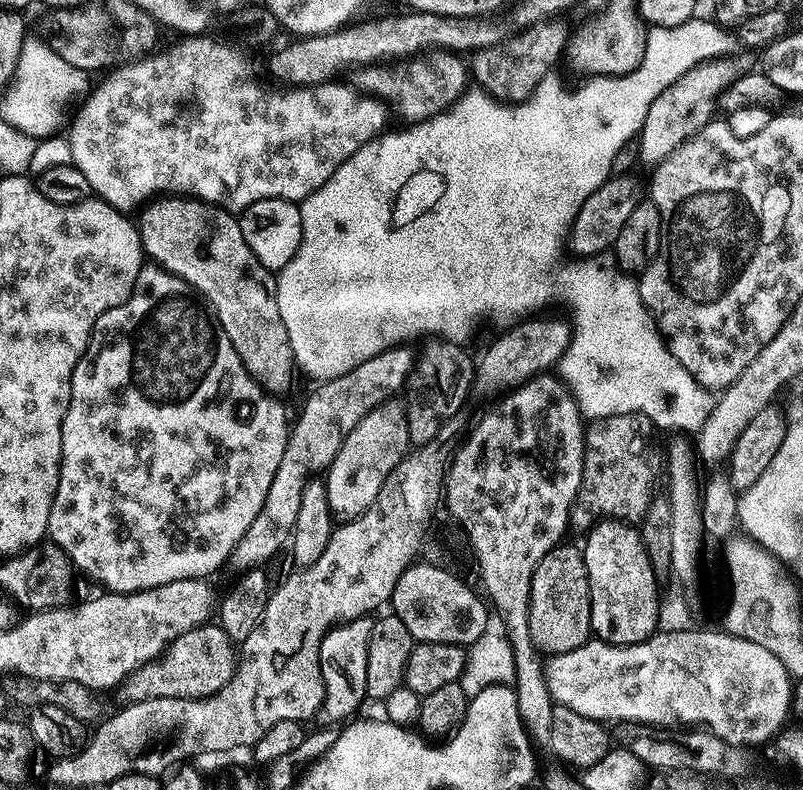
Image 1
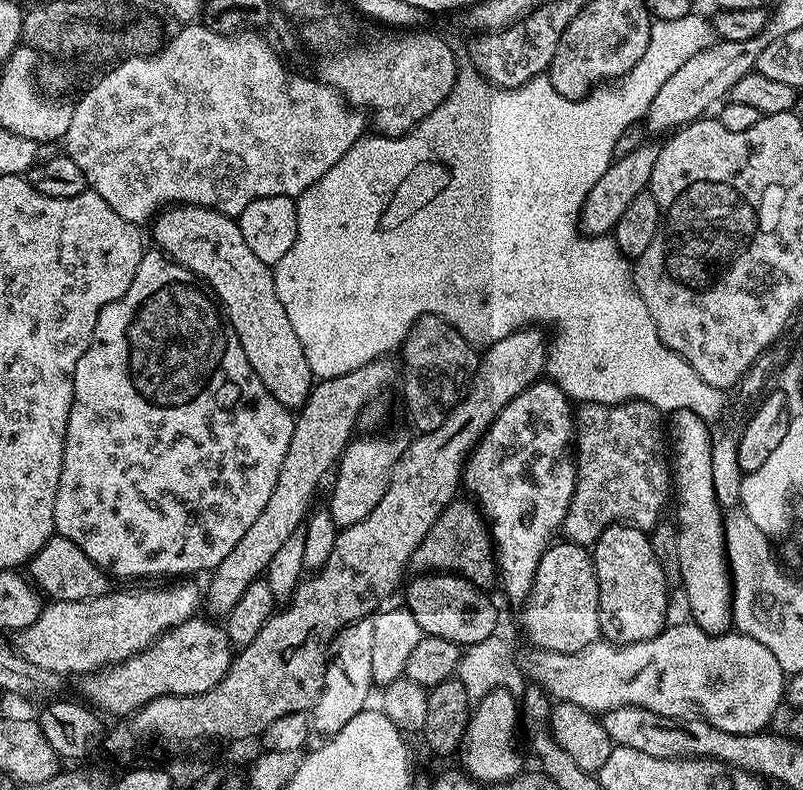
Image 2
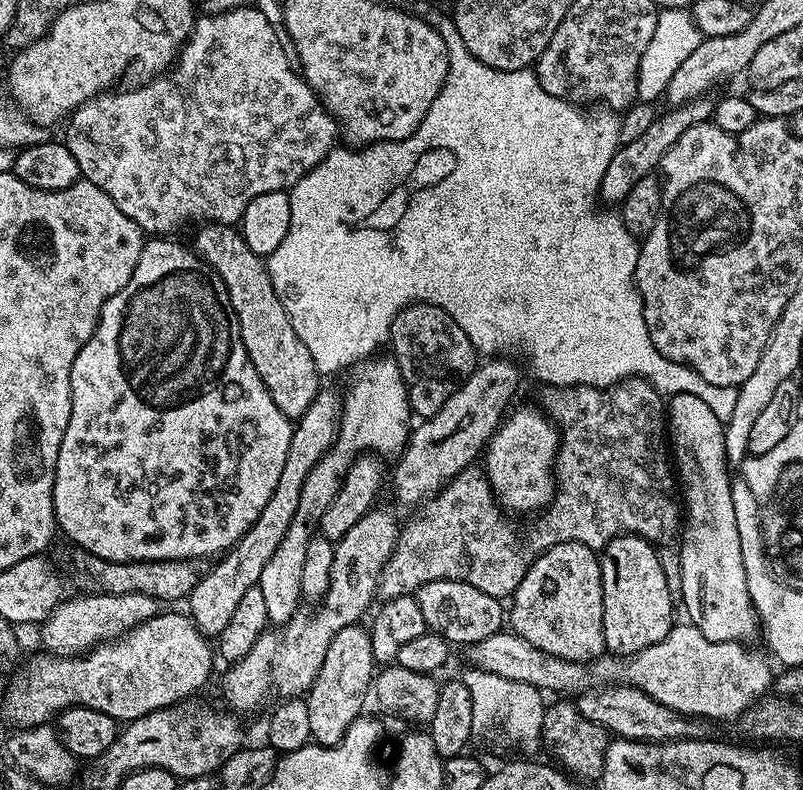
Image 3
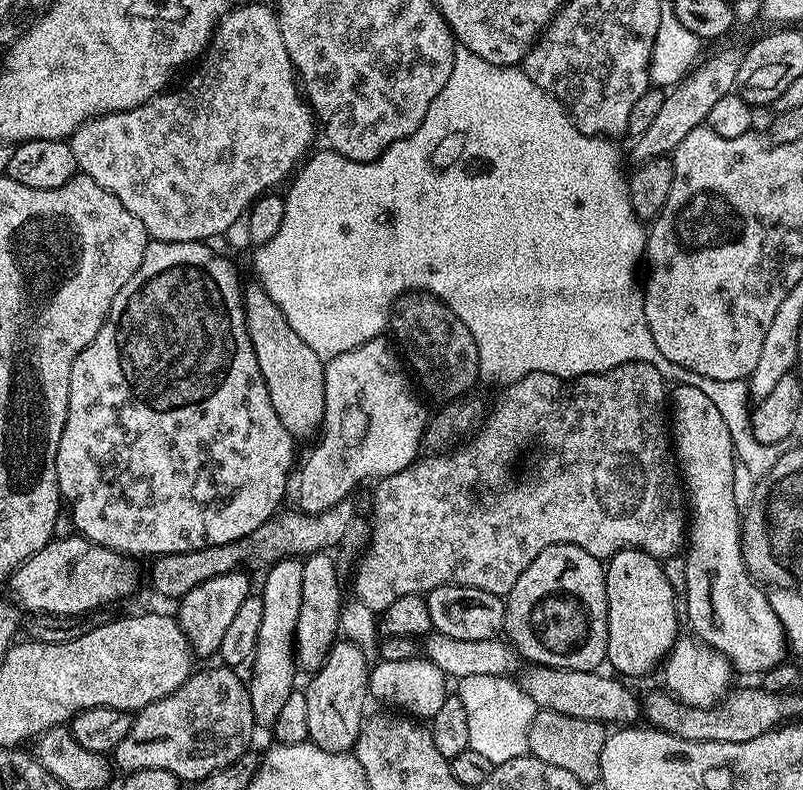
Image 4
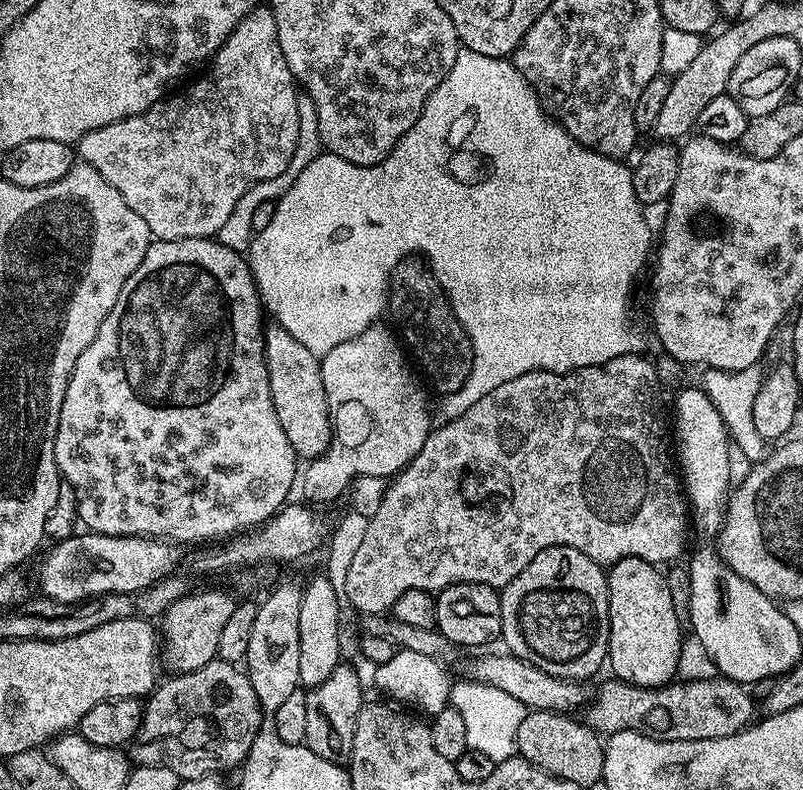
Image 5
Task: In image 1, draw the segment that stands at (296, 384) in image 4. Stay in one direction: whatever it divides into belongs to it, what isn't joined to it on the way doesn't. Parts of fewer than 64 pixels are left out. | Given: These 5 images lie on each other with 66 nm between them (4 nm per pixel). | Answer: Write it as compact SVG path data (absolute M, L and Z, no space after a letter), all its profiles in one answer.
M160 194L148 202L144 209L139 209L141 212L140 220L138 219L140 242L144 247L145 257L151 263L182 278L193 293L203 297L218 327L224 331L226 338L230 338L234 350L238 350L238 358L242 358L248 372L270 392L284 394L280 392L286 391L292 384L294 361L290 338L287 337L286 326L278 312L276 276L266 266L262 266L262 262L254 258L254 250L246 246L239 219L227 208L207 204L206 201L187 194Z

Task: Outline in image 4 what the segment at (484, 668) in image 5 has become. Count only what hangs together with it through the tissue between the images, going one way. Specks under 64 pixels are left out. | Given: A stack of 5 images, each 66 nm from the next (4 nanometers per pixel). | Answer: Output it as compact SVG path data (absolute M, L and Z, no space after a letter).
M528 666L523 669L524 677L518 683L530 698L534 698L537 709L570 714L570 718L599 720L605 726L632 726L641 719L642 704L619 679L603 676L603 671L583 672L569 668L542 668Z

